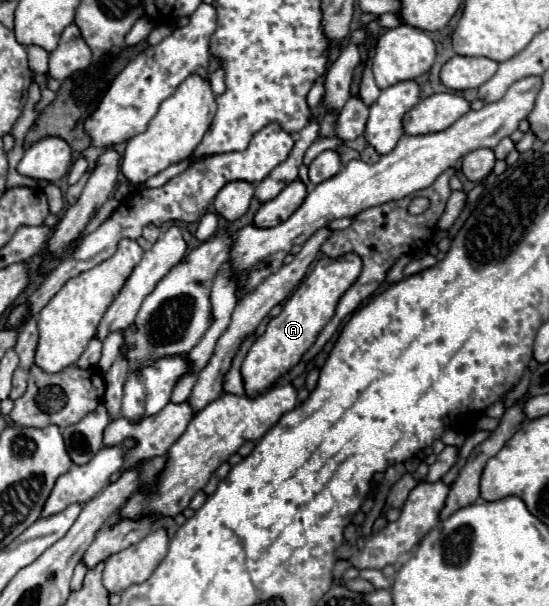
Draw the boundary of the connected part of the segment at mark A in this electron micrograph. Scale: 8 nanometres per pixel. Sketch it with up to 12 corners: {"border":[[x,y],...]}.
{"border":[[356,254],[322,256],[242,362],[256,398],[302,360],[356,282]]}

